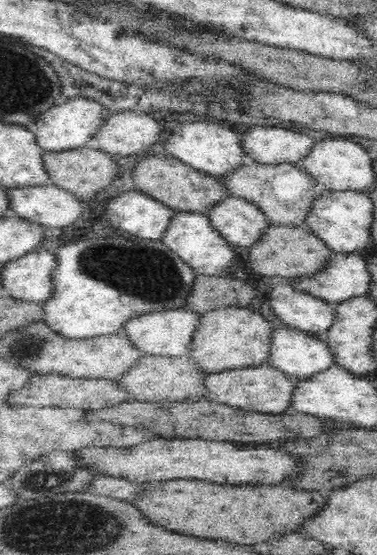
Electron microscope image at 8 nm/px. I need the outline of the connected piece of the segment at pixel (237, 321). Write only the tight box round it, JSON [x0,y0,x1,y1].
[188,306,270,374]

